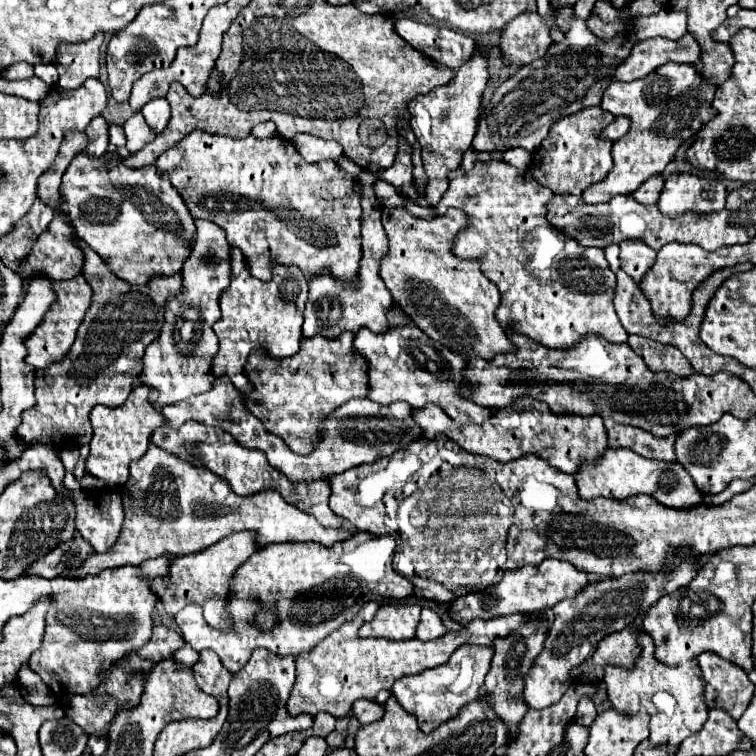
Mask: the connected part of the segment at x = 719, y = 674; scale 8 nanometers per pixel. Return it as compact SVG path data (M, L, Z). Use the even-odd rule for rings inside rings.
M702 653L698 667L704 677L706 707L724 709L732 719L740 719L754 695L754 683L748 675L714 653Z

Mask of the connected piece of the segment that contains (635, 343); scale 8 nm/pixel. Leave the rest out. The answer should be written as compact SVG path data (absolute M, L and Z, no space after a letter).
M636 335L628 337L628 347L640 355L646 363L648 369L652 371L670 371L676 375L688 375L694 373L694 369L688 365L688 361L684 361L684 355L678 349L672 349L670 345L660 345L656 341L648 341Z

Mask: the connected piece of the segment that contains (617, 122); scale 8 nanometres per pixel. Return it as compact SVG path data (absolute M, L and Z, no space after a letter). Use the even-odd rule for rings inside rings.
M616 117L608 127L602 129L600 137L614 141L614 139L624 137L624 135L628 133L628 129L630 129L630 119L628 119L628 117Z

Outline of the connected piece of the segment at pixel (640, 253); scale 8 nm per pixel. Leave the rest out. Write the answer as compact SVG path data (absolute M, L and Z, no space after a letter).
M624 241L620 243L620 267L634 279L636 285L642 283L646 271L654 265L656 251L648 249L648 245L640 245L640 241Z

